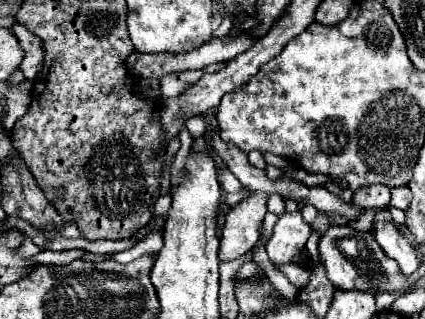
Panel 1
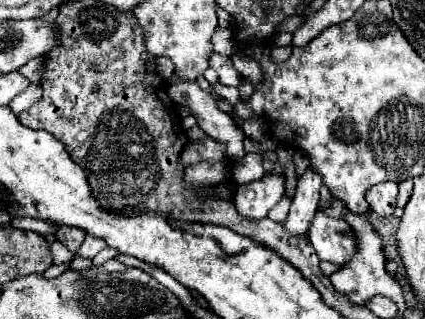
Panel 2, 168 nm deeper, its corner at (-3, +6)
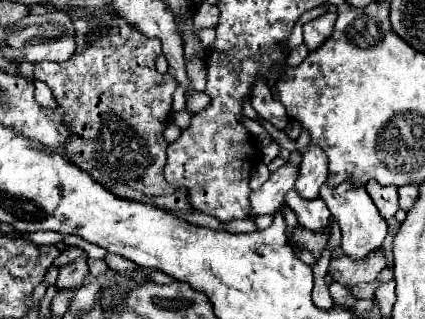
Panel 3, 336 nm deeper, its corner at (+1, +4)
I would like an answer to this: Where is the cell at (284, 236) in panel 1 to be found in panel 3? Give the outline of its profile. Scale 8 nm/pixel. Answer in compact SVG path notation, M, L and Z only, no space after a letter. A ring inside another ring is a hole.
M309 146L307 152L303 154L303 162L299 166L299 176L295 182L295 192L305 198L305 200L313 200L319 196L319 188L325 182L327 176L327 160L325 160L325 152L321 152L321 148L317 146Z

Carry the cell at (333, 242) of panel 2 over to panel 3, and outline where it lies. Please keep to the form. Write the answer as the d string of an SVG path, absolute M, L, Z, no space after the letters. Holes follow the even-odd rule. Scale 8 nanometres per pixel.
M289 190L285 196L285 204L291 206L303 228L311 232L325 232L329 224L329 208L321 198L303 200L301 196L297 196L295 190Z

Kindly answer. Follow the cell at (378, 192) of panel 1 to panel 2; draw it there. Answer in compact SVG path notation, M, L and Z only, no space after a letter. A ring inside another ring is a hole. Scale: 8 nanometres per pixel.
M379 182L367 190L367 202L379 216L391 216L395 210L397 182Z

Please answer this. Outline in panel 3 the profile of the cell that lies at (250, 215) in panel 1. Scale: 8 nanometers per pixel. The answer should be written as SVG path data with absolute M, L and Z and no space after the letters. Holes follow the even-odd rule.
M285 164L279 170L275 170L261 188L257 188L249 194L251 212L255 216L277 212L277 208L285 202L285 194L293 188L293 184L297 180L297 172L299 170L293 168L291 164Z

